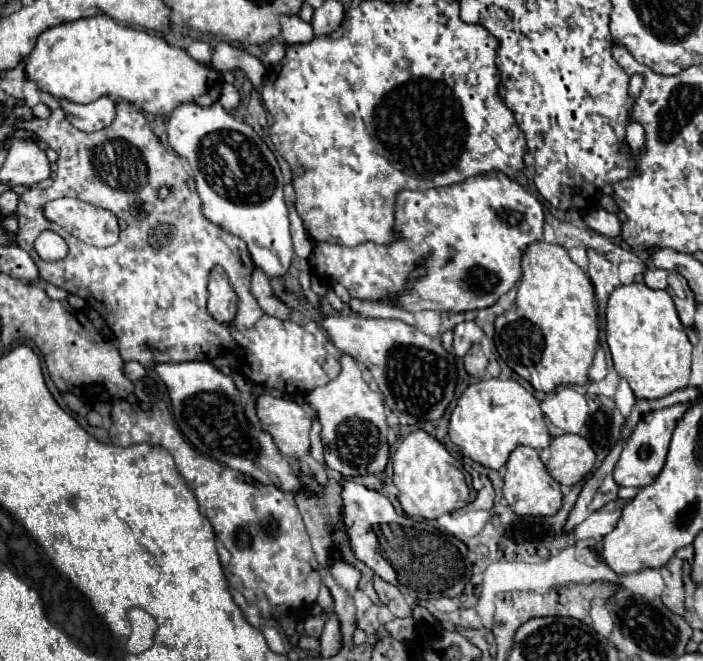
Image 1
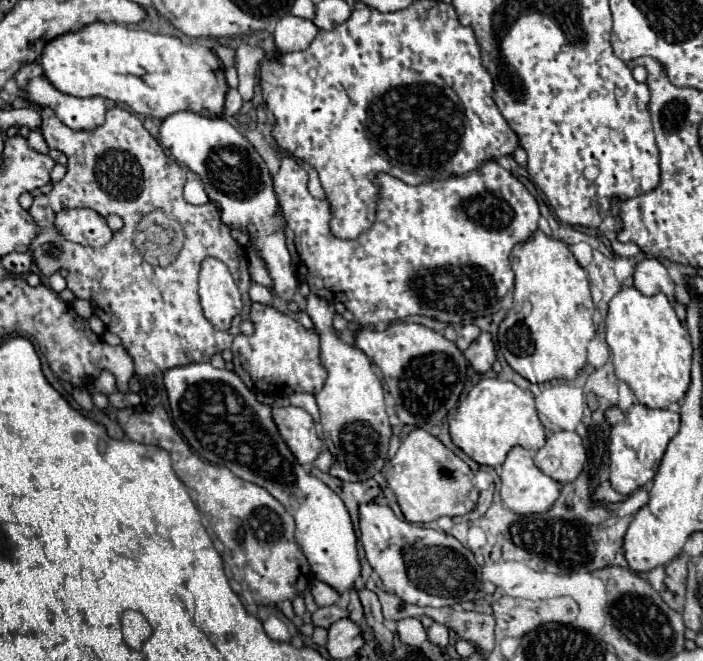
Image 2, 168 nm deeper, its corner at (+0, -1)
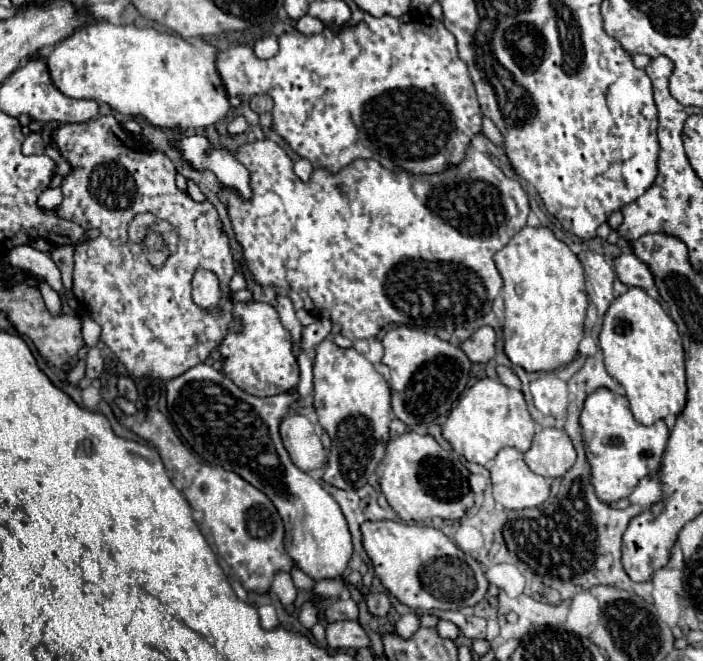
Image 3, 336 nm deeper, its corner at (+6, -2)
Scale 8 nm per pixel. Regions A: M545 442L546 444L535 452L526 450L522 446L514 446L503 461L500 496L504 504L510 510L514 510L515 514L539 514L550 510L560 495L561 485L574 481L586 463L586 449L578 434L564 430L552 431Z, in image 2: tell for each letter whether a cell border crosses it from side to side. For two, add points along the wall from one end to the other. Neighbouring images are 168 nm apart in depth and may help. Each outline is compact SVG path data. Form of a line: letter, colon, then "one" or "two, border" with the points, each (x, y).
A: two, border (534, 452), (532, 456), (533, 462), (560, 485)

